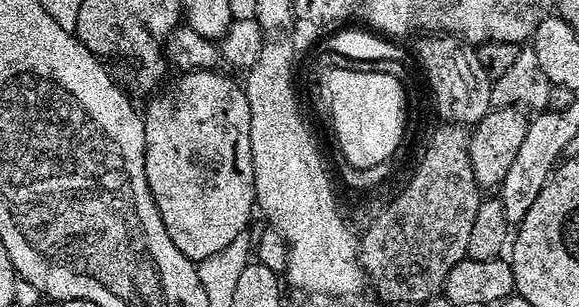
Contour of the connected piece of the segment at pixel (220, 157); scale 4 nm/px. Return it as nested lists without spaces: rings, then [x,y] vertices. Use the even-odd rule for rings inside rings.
[[[221,70],[179,74],[179,79],[172,80],[170,84],[167,82],[154,93],[159,95],[151,97],[146,111],[144,107],[144,173],[148,189],[154,194],[154,204],[164,221],[164,229],[168,229],[168,237],[172,237],[172,245],[176,245],[184,257],[195,261],[220,253],[224,245],[232,245],[232,241],[236,241],[236,237],[247,230],[250,214],[255,214],[256,211],[250,136],[252,113],[245,90],[222,74]]]

